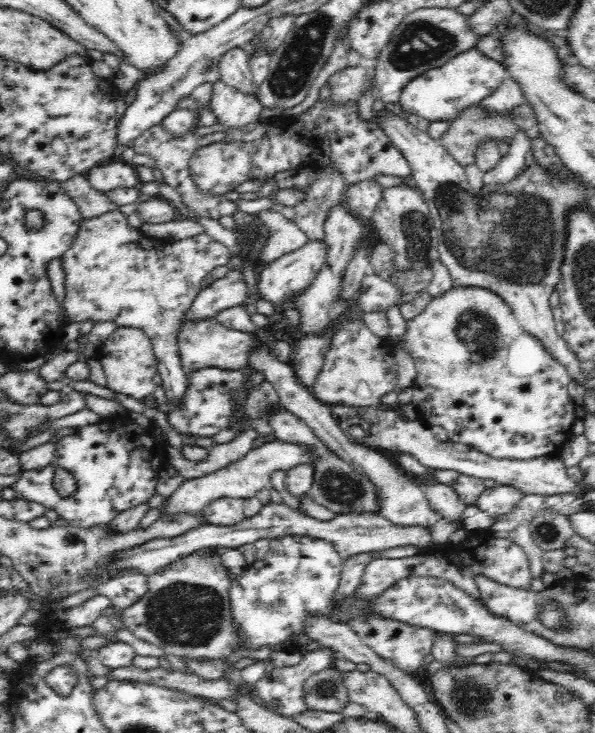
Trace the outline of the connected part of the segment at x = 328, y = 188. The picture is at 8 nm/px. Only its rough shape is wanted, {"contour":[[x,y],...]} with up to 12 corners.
{"contour":[[334,167],[320,169],[294,206],[294,222],[310,242],[348,185]]}

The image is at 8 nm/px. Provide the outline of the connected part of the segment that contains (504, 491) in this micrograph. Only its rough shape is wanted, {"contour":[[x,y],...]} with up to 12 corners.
{"contour":[[494,485],[475,506],[490,517],[514,512],[523,492]]}

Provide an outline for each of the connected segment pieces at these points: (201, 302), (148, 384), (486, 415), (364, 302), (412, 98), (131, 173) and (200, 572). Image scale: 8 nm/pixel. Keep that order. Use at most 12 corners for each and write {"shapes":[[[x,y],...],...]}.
{"shapes":[[[242,271],[200,289],[183,320],[206,320],[248,298]],[[117,326],[98,349],[107,388],[136,400],[156,390],[142,329]],[[495,292],[407,321],[420,420],[492,458],[558,455],[571,377]],[[370,272],[362,278],[358,305],[386,312],[400,303],[400,289]],[[476,48],[412,79],[406,114],[450,121],[508,78]],[[107,161],[91,168],[90,186],[102,193],[139,188],[136,166]],[[218,554],[148,576],[122,609],[136,638],[186,660],[226,659],[243,636]]]}

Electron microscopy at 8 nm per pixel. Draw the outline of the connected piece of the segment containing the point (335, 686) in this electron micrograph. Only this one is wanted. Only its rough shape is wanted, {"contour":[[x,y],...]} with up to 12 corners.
{"contour":[[336,667],[303,686],[310,710],[341,712],[350,702]]}

